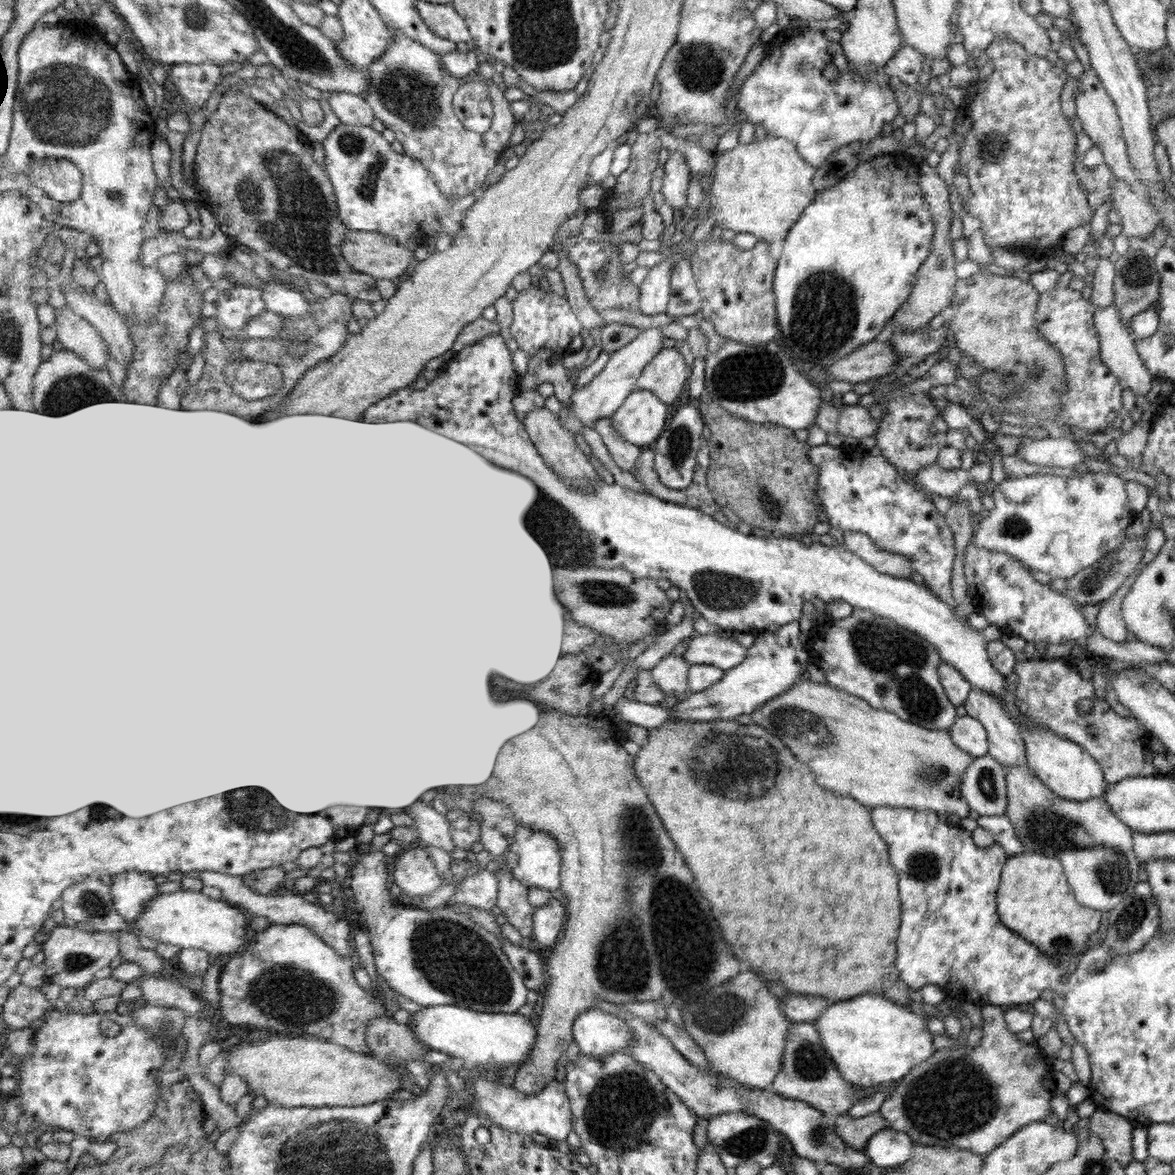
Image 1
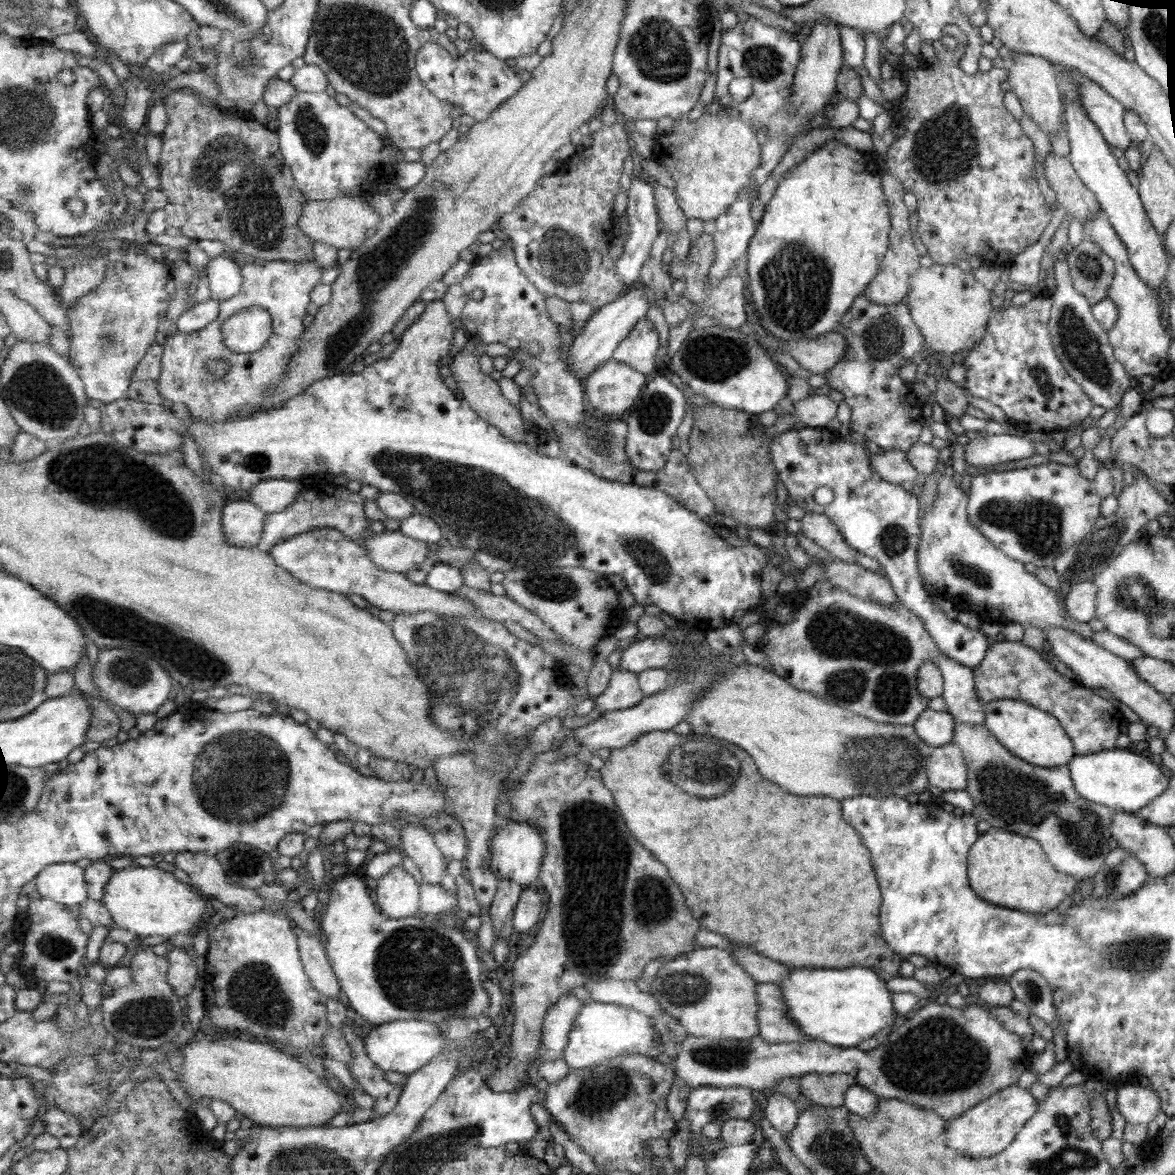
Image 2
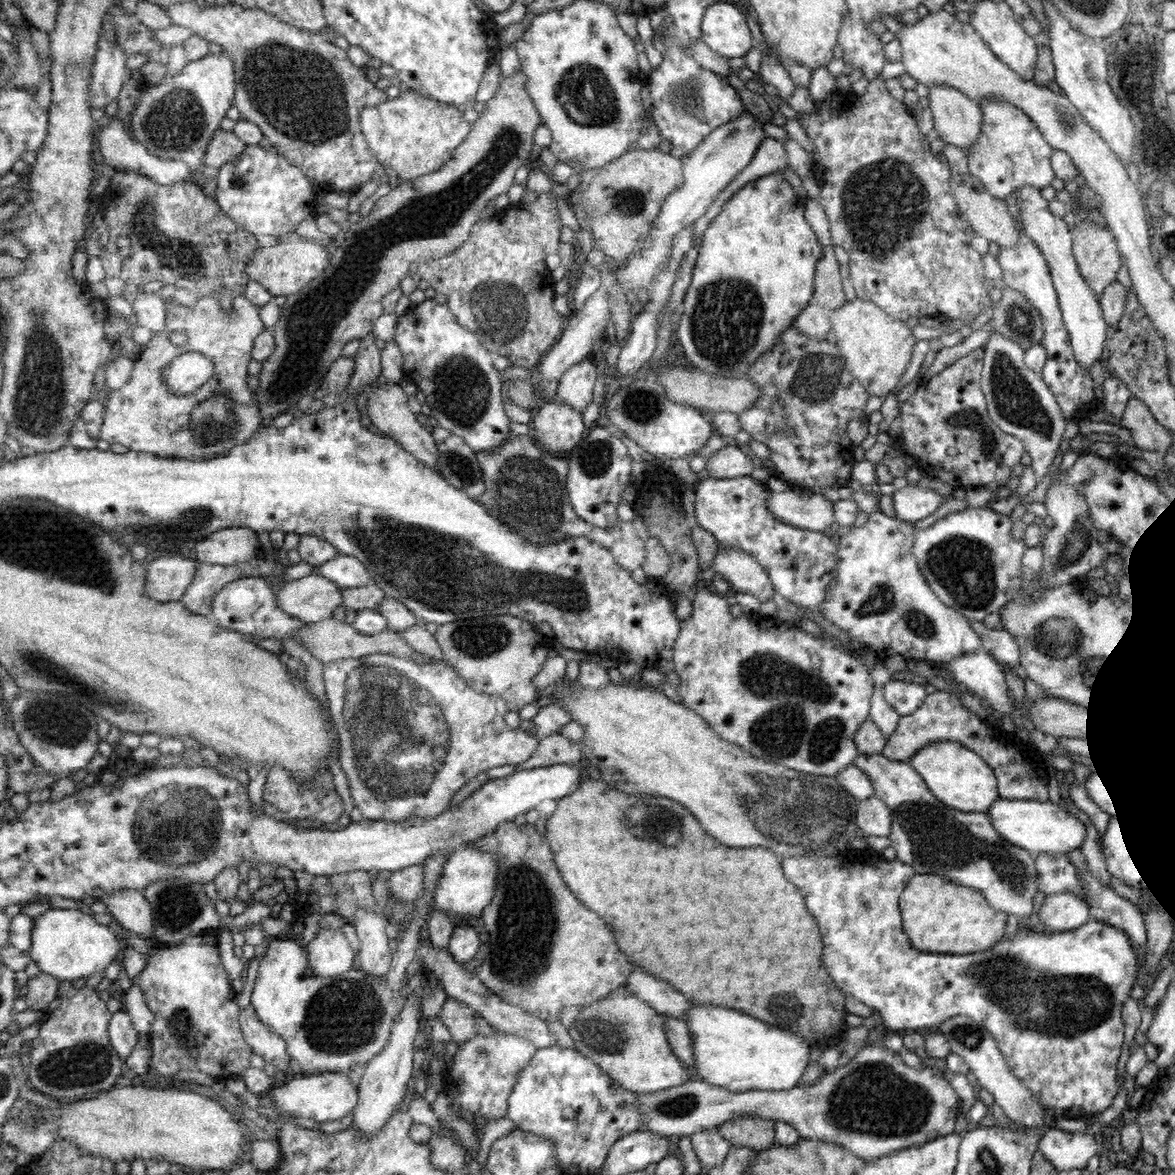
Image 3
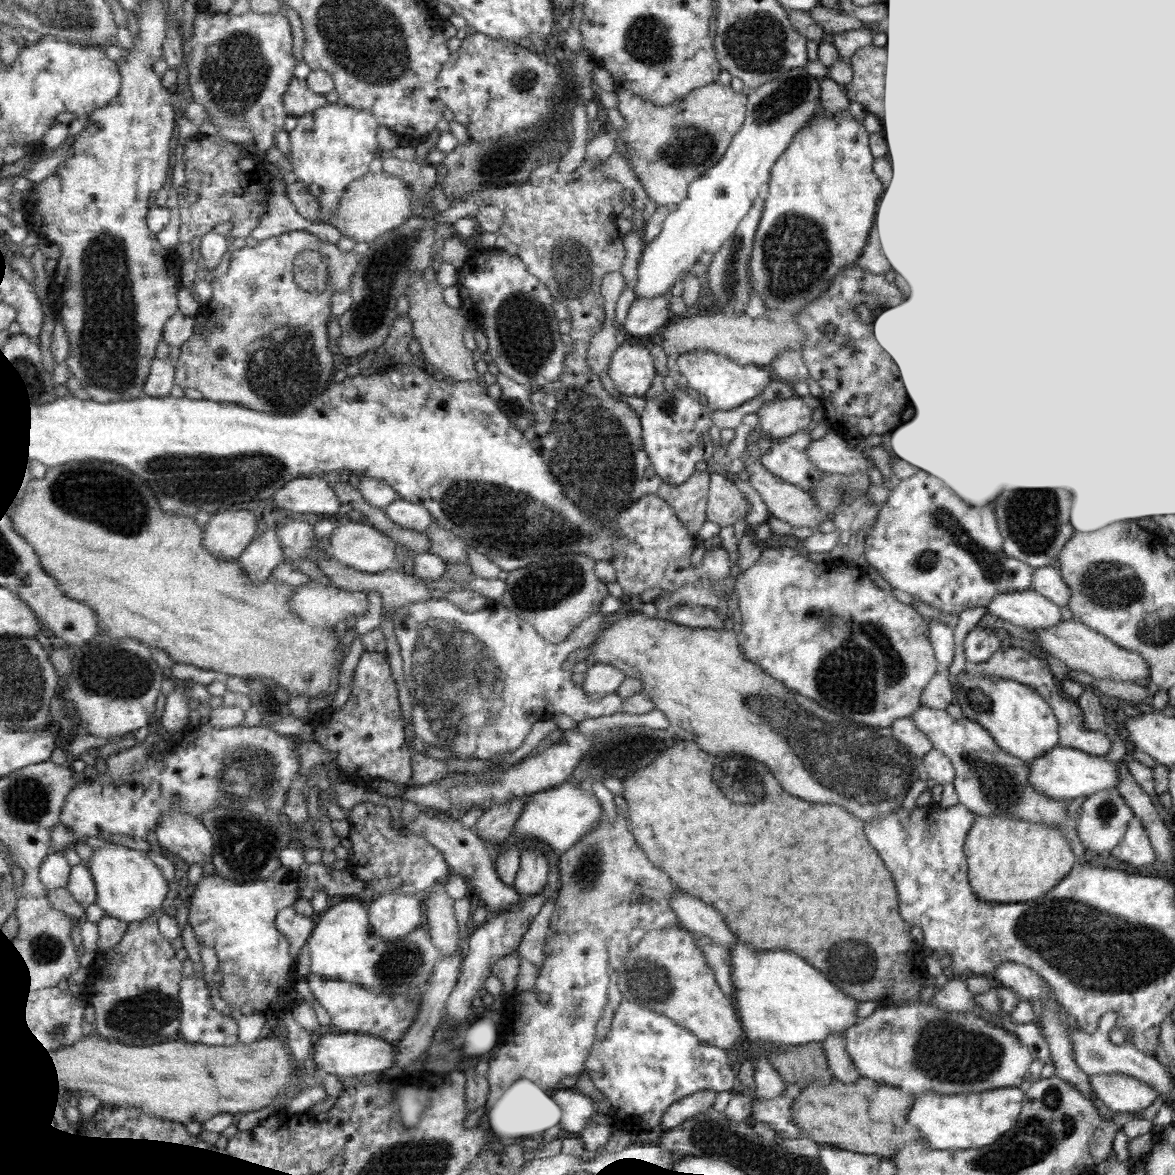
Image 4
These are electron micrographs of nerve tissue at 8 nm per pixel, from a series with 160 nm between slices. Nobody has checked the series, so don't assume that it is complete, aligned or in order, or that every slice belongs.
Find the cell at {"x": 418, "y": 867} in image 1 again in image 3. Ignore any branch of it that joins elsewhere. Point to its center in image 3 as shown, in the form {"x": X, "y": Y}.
{"x": 330, "y": 953}

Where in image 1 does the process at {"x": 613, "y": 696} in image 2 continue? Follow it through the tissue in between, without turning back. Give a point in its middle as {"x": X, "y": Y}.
{"x": 671, "y": 673}

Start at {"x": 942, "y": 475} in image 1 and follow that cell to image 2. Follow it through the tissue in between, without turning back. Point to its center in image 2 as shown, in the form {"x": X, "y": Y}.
{"x": 892, "y": 466}

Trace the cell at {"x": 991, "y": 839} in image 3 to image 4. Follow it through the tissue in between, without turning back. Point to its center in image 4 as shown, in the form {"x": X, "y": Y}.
{"x": 989, "y": 782}

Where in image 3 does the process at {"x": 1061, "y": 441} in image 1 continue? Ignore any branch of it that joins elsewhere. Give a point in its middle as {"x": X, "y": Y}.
{"x": 912, "y": 504}

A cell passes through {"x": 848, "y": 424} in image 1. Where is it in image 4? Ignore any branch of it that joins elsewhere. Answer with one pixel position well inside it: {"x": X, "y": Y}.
{"x": 782, "y": 419}

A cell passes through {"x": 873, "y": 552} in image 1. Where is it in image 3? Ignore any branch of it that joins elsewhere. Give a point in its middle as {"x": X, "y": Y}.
{"x": 737, "y": 569}

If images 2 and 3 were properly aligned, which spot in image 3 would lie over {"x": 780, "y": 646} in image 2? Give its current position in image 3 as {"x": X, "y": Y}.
{"x": 713, "y": 696}

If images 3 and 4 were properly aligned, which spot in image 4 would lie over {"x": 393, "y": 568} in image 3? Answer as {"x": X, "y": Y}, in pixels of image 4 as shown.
{"x": 460, "y": 518}

